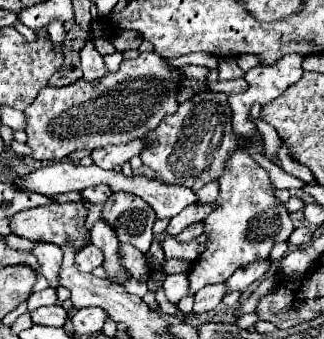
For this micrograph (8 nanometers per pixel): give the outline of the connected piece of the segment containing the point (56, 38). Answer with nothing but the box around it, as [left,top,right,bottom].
[47,21,65,47]

